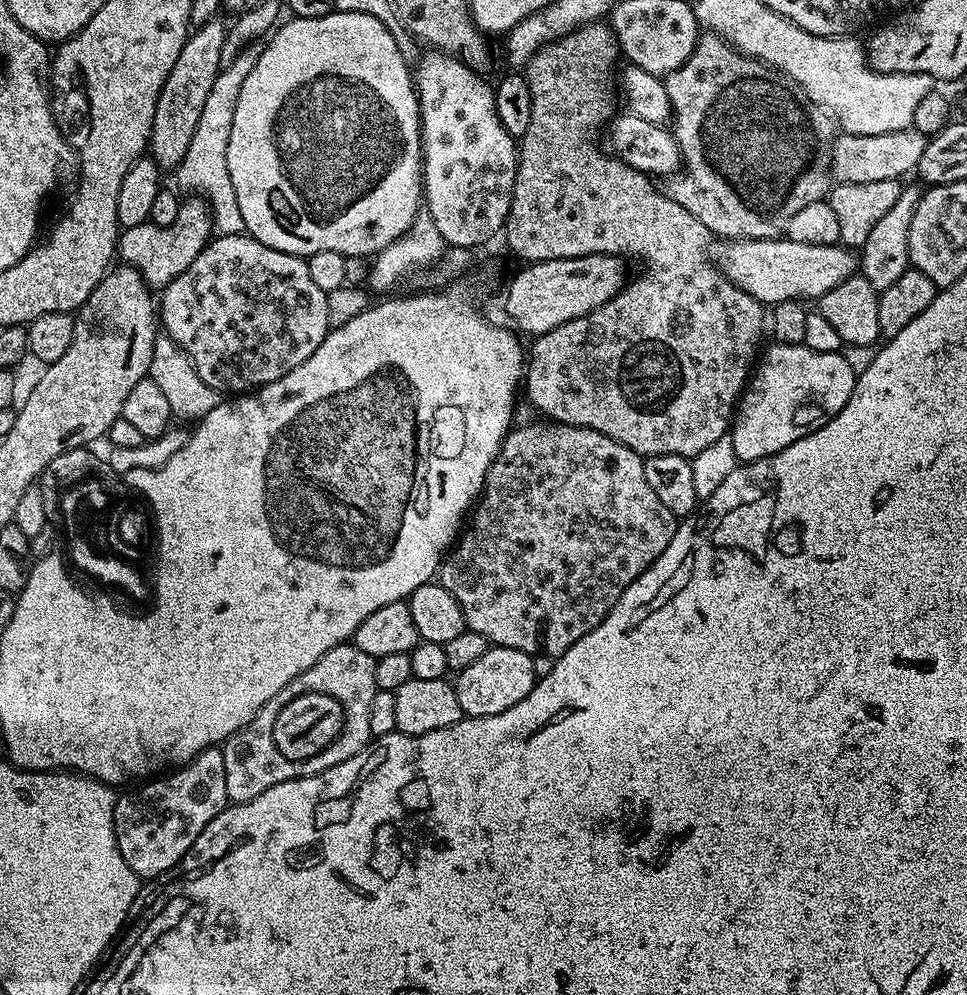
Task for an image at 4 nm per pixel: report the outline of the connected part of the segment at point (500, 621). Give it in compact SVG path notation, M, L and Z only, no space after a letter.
M555 422L547 426L549 428L516 426L504 437L484 479L484 490L471 509L470 519L450 551L441 559L438 573L438 583L446 590L450 590L458 606L462 606L467 631L482 634L482 638L486 638L489 645L522 650L530 657L558 657L566 650L570 650L570 646L574 646L578 638L590 634L590 630L597 628L606 618L606 614L614 610L618 598L622 598L628 587L663 554L666 546L670 546L670 538L674 538L678 523L676 515L659 500L658 494L654 494L650 482L646 482L644 457L622 446L622 442L614 442L614 438L606 438L606 434L598 434L598 430Z

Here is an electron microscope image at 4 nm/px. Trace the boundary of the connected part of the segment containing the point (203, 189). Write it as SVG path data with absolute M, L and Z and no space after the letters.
M255 40L245 46L234 58L234 62L223 65L210 86L202 114L198 117L198 126L194 129L194 138L186 149L186 158L174 169L174 176L182 187L196 198L203 198L212 214L212 227L219 235L238 236L244 232L242 210L238 210L238 198L234 194L234 182L230 182L230 166L226 166L226 150L230 146L230 126L234 126L234 109L238 106L238 94L246 82L250 70L258 66L265 41Z

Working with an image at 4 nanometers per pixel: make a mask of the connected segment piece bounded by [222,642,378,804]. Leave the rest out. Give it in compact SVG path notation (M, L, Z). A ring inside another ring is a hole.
M345 642L334 646L310 670L298 674L294 682L286 682L258 714L242 730L238 730L230 739L222 745L224 761L226 762L226 794L233 804L245 804L258 794L266 794L270 786L278 786L278 782L290 782L297 776L313 776L319 772L330 770L330 766L338 766L338 762L346 762L346 758L354 758L359 752L364 751L373 743L374 737L370 730L370 706L374 702L374 694L378 691L374 682L374 666L376 657L366 654L366 650L358 650L355 642ZM307 692L330 692L342 694L344 705L344 725L340 731L340 737L326 750L314 754L309 760L294 761L286 758L278 746L274 746L274 722L278 718L278 710L286 706L298 694Z

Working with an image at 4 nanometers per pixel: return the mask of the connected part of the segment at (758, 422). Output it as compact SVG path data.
M772 342L772 345L763 349L754 371L738 401L734 412L734 419L730 425L730 435L734 442L734 454L737 461L761 460L767 456L778 454L786 450L798 438L806 438L814 430L826 426L830 418L834 418L846 406L850 394L856 385L858 373L850 370L846 358L840 352L818 354L818 350L810 350L803 344L781 344Z

